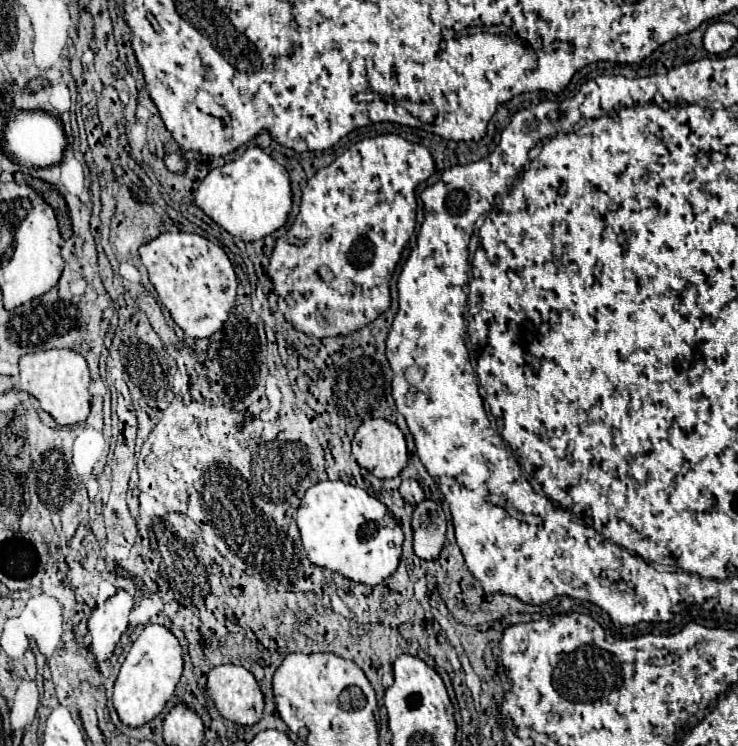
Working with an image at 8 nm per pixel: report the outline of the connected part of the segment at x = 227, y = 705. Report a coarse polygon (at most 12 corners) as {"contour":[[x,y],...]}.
{"contour":[[217,665],[207,695],[235,725],[255,725],[263,693],[245,667]]}

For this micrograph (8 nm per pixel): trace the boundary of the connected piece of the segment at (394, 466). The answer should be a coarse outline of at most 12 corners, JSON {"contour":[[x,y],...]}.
{"contour":[[365,421],[353,457],[379,479],[407,465],[407,445],[391,421]]}

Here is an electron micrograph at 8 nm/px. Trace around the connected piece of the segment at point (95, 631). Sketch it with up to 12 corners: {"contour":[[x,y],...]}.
{"contour":[[119,591],[87,621],[95,663],[113,655],[133,599]]}

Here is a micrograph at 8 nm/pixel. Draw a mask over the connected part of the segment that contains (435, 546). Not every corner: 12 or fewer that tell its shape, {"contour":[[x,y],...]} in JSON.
{"contour":[[423,501],[413,511],[419,559],[437,559],[445,543],[445,513]]}

